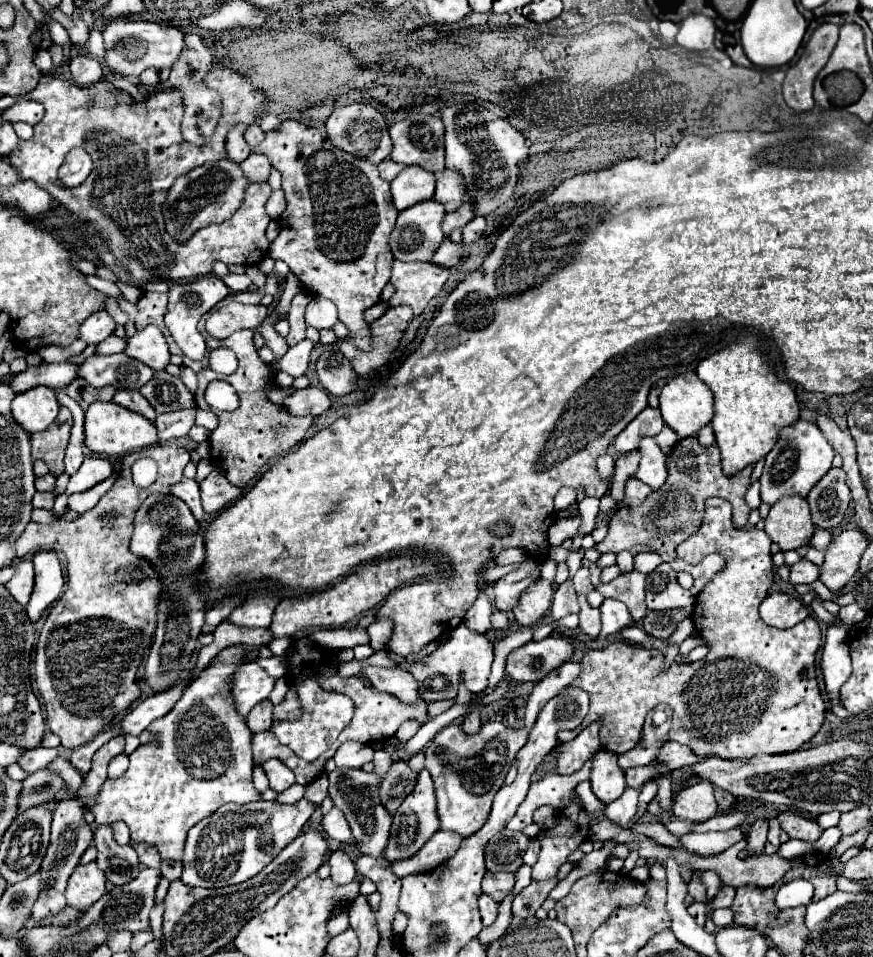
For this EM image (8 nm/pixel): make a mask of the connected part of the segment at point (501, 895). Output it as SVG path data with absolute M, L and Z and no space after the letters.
M485 873L483 877L483 893L501 903L513 889L515 875L513 873Z

